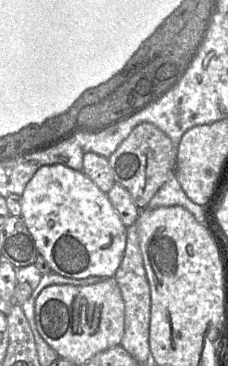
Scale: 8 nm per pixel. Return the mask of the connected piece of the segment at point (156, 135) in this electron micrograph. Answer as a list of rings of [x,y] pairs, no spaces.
[[[141,123],[108,158],[114,180],[131,194],[139,209],[147,207],[158,190],[175,176],[177,150],[171,139],[151,123]]]

